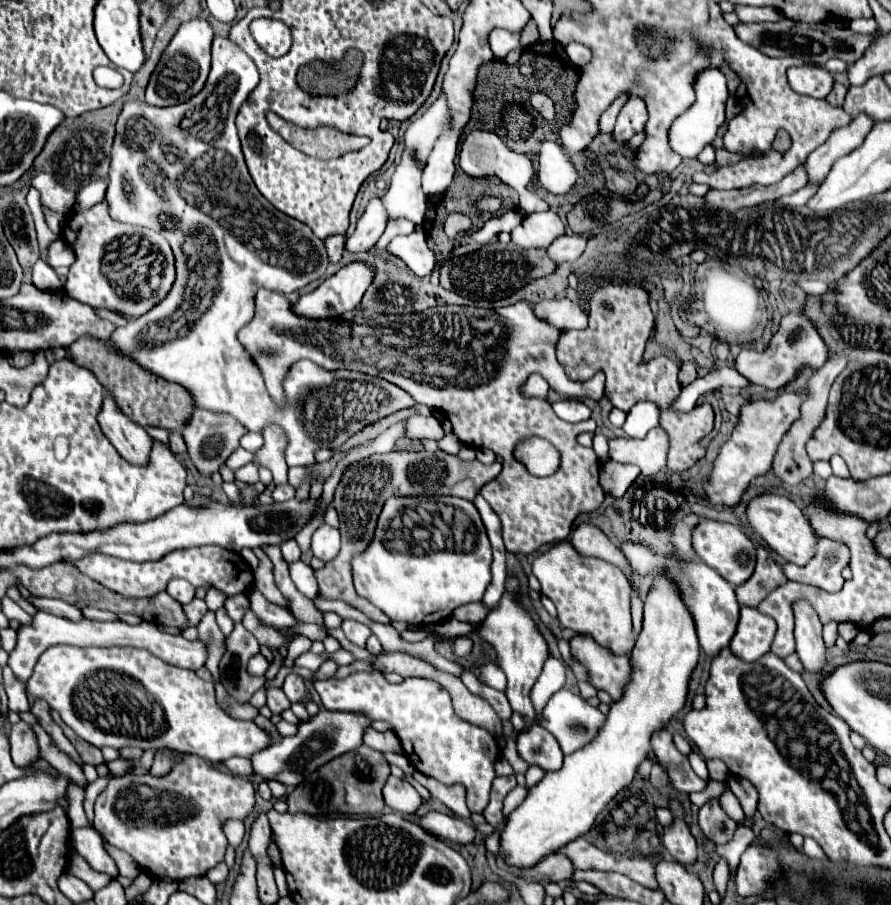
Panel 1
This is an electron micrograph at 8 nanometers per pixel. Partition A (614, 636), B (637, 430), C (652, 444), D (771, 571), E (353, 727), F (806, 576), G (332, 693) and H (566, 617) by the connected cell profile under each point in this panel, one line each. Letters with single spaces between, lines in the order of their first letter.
A H
B
C
D
E
F
G

